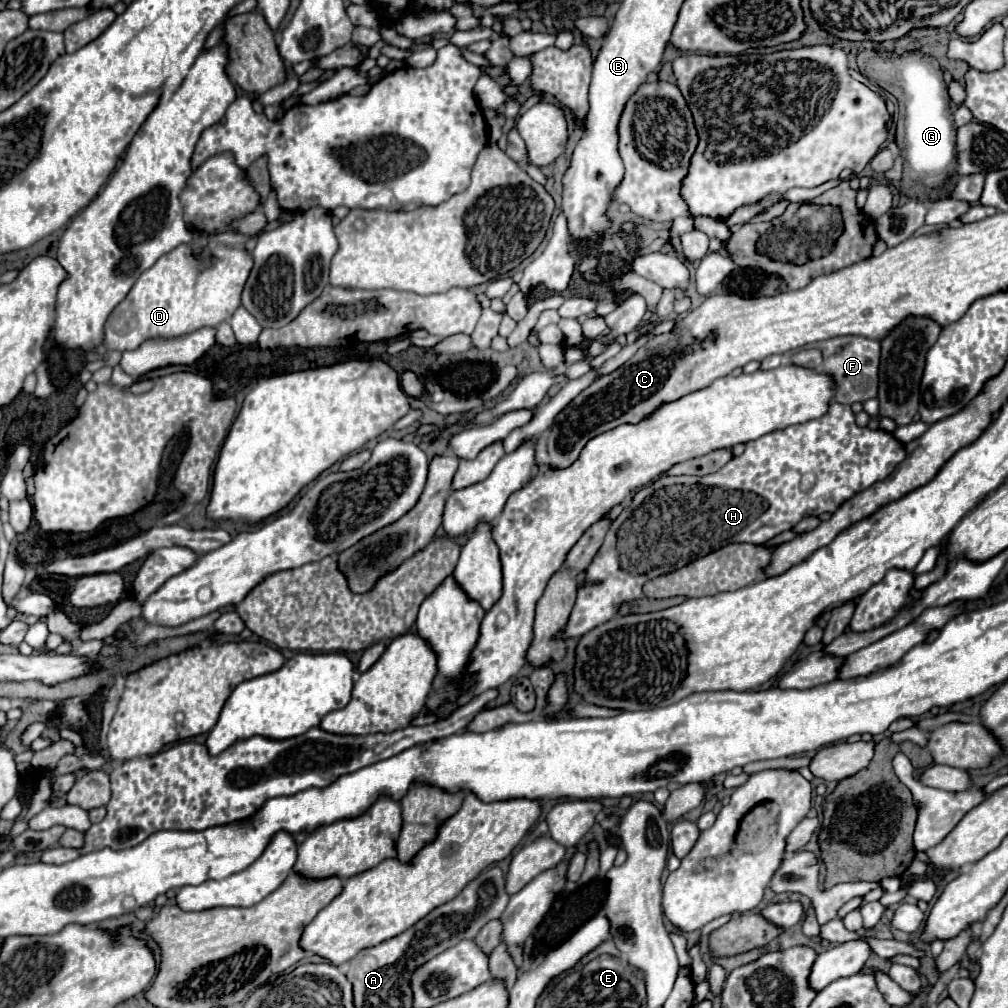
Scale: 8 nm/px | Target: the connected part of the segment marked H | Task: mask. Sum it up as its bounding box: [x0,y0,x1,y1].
[556,401,904,639]

